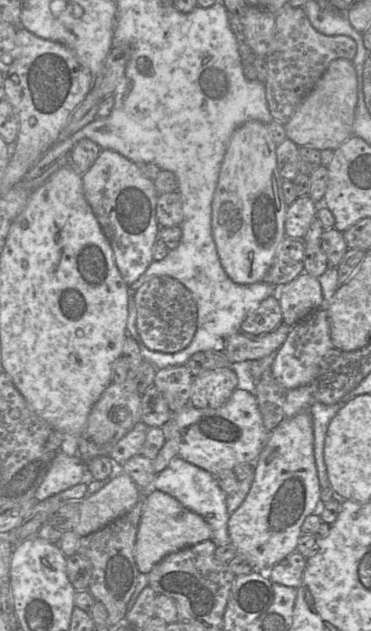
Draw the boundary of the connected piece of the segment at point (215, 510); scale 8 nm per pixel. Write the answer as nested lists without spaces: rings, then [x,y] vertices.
[[[176,456],[170,461],[167,468],[156,475],[153,486],[156,490],[177,499],[188,510],[203,517],[211,527],[210,540],[216,547],[222,547],[230,543],[228,534],[230,514],[226,508],[227,494],[221,490],[217,480],[211,473]]]

